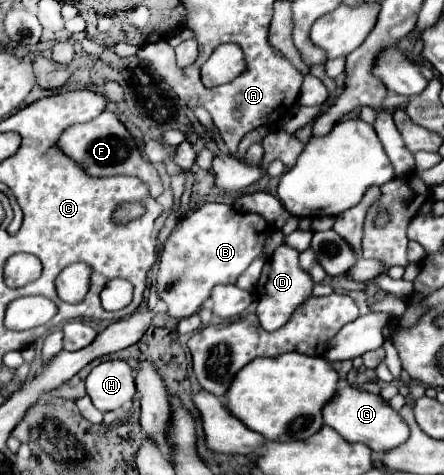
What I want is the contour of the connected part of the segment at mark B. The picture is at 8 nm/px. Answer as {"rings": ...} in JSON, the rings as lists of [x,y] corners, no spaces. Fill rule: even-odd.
{"rings":[[[202,204],[180,218],[168,236],[156,272],[160,300],[166,302],[172,318],[186,318],[198,312],[216,284],[234,284],[236,278],[266,250],[270,226],[260,214],[236,212],[226,204]]]}

